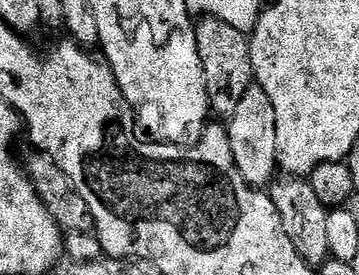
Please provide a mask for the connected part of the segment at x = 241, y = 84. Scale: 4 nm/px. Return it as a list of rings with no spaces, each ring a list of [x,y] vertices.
[[[204,16],[195,23],[198,56],[202,60],[208,105],[223,116],[230,116],[236,107],[236,101],[241,98],[253,81],[252,47],[247,33],[243,34],[231,21],[211,16]]]

